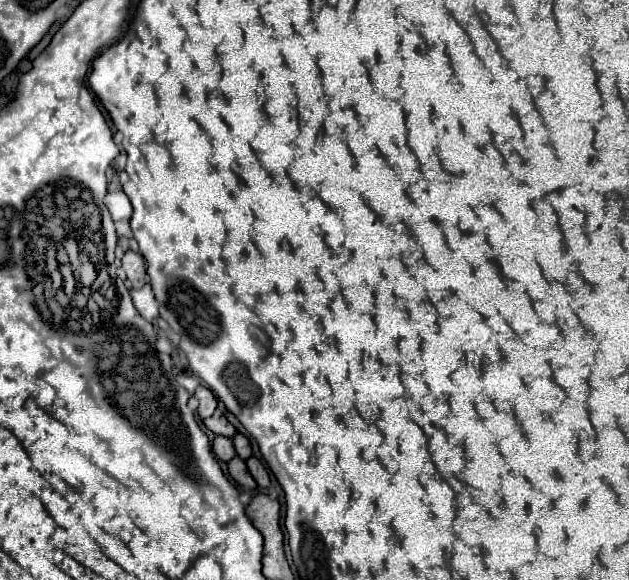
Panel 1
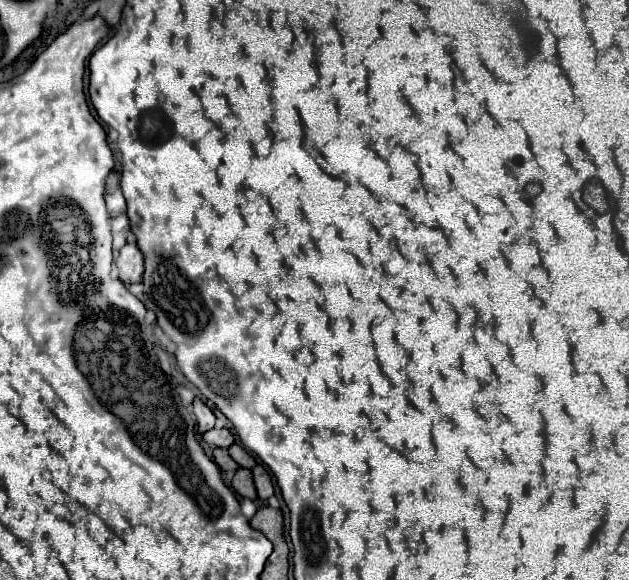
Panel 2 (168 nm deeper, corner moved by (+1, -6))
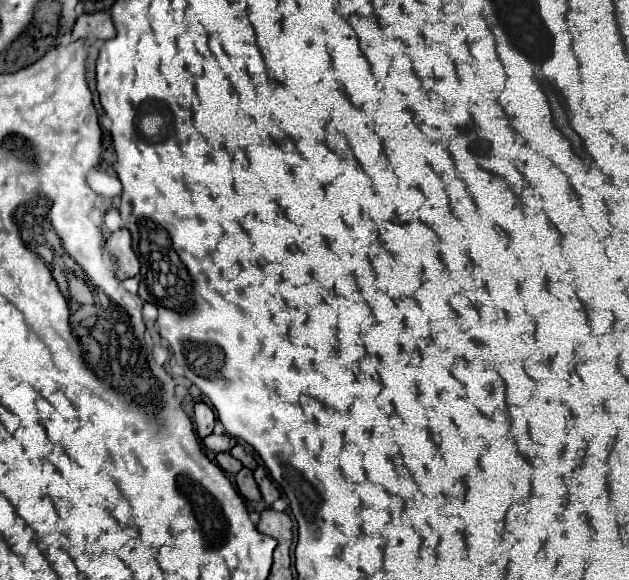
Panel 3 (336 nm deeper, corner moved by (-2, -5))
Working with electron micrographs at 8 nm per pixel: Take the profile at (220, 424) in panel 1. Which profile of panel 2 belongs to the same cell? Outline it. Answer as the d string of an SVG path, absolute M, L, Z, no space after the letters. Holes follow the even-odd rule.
M212 428L212 430L204 432L202 438L204 438L204 442L206 442L210 448L230 448L230 446L234 444L234 436L232 436L232 432L226 430L226 428L222 428L222 430Z

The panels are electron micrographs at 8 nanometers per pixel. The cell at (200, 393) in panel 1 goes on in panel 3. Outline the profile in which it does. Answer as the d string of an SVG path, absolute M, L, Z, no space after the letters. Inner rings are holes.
M203 401L195 403L195 427L199 437L201 439L207 437L213 431L213 425L215 425L215 413L211 411L211 407L205 405Z

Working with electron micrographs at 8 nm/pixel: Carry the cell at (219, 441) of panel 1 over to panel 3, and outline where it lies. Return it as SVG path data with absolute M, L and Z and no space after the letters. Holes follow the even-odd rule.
M217 453L217 463L219 463L219 467L223 469L223 471L227 471L227 473L237 473L239 469L243 469L243 465L241 465L241 461L237 461L231 453Z

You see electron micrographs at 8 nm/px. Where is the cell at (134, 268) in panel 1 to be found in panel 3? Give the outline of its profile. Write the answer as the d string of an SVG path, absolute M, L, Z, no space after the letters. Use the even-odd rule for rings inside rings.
M127 229L113 233L111 239L107 241L107 247L109 247L109 251L117 263L117 277L119 279L129 279L129 277L139 275L141 263L133 251L131 233Z

